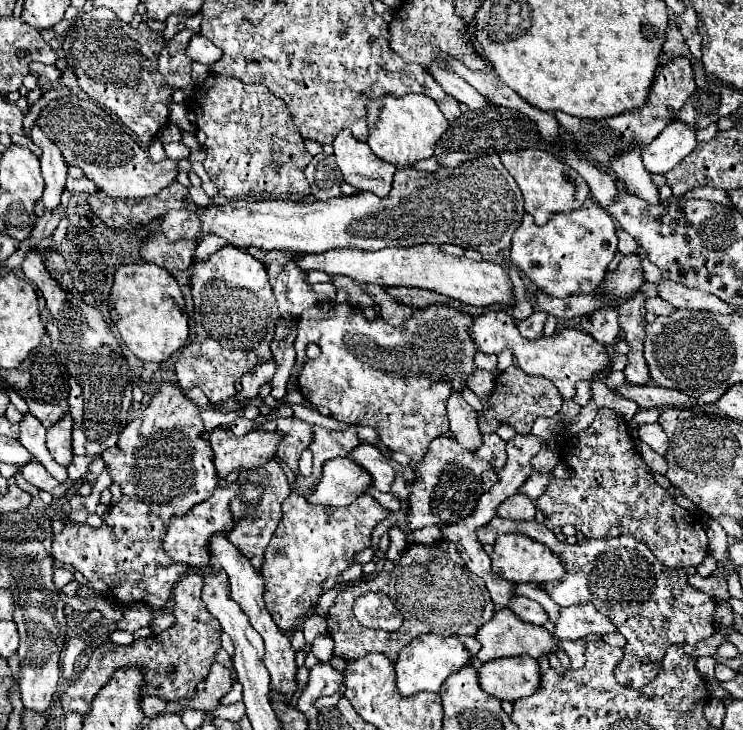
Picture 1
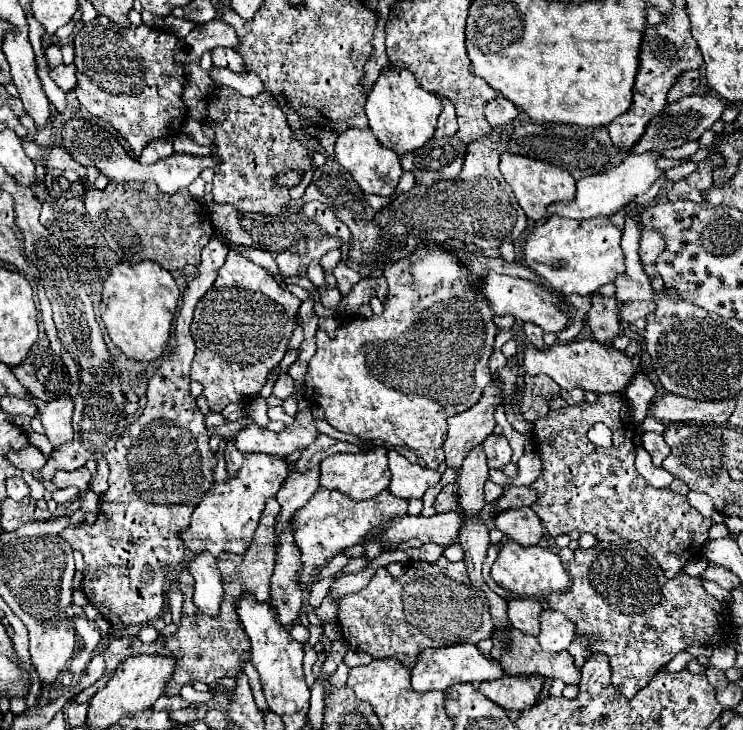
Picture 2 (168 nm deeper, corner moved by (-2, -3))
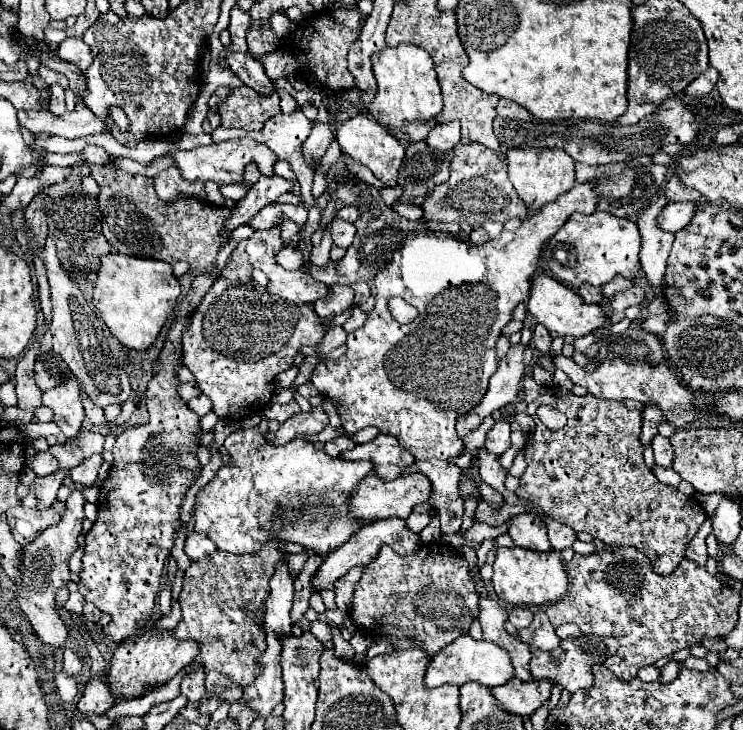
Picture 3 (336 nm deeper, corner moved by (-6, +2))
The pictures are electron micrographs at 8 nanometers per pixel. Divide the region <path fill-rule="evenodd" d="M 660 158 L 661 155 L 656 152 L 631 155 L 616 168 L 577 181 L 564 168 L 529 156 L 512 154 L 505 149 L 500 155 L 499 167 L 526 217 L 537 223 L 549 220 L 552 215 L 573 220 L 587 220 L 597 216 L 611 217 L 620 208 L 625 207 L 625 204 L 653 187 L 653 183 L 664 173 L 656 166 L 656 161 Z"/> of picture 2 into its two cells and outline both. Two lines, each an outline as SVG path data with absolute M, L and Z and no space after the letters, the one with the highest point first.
M502 150L499 162L500 172L506 183L512 188L522 211L530 220L543 221L546 210L552 203L569 202L573 200L576 193L576 181L564 168L559 168L543 160L532 159L529 156L512 154Z
M656 152L631 155L626 157L616 168L580 178L576 181L574 199L569 202L552 203L546 210L543 221L549 220L552 215L560 215L573 220L587 220L597 216L611 217L620 208L625 207L625 204L653 187L653 183L664 173L656 166L656 161L660 158L661 155Z

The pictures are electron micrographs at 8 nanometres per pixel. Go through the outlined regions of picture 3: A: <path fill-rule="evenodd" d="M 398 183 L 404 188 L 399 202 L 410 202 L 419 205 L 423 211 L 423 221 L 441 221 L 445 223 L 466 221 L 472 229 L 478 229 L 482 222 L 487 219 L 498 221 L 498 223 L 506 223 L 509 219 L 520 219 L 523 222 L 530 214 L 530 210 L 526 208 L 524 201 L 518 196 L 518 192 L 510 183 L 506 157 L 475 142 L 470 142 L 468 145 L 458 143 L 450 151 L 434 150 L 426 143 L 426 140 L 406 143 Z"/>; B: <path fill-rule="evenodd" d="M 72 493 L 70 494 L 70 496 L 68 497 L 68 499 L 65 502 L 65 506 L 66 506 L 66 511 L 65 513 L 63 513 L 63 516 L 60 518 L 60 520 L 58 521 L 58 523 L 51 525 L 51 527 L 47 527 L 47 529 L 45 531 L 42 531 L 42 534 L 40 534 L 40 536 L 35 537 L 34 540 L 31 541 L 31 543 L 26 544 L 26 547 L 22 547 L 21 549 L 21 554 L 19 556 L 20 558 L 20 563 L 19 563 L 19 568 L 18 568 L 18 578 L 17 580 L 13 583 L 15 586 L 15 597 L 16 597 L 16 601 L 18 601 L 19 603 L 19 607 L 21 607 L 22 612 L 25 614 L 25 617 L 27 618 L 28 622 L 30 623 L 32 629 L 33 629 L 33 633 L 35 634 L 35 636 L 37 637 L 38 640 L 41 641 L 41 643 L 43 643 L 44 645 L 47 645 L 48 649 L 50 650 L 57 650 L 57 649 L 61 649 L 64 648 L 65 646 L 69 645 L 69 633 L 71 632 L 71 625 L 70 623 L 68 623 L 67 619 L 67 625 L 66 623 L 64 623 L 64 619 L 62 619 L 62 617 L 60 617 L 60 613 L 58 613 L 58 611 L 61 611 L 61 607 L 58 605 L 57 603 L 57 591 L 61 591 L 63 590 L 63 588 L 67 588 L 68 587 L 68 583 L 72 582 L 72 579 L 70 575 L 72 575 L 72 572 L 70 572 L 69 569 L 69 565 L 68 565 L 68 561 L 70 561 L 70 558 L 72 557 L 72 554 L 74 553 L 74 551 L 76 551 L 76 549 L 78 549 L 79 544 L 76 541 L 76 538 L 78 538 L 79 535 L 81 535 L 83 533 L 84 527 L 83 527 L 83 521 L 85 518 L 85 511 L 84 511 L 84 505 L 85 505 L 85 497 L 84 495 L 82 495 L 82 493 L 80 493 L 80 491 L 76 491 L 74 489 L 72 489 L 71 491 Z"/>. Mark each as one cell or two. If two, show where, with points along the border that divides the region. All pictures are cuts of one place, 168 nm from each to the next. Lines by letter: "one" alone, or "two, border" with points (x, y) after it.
A: two, border (453, 150), (453, 157), (448, 167), (448, 177), (438, 184), (420, 205)
B: one

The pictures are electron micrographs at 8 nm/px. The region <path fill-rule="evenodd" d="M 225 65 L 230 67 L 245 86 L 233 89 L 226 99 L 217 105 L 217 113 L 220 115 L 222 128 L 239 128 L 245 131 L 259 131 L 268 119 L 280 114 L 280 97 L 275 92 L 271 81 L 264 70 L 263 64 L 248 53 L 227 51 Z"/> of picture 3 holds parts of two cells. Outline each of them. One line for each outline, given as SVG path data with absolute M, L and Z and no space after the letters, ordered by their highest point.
M227 51L225 65L230 67L245 86L261 95L269 95L275 92L271 81L264 70L263 64L248 53Z
M248 86L231 91L230 95L217 105L219 127L259 131L268 119L281 112L280 97L276 92L261 95Z

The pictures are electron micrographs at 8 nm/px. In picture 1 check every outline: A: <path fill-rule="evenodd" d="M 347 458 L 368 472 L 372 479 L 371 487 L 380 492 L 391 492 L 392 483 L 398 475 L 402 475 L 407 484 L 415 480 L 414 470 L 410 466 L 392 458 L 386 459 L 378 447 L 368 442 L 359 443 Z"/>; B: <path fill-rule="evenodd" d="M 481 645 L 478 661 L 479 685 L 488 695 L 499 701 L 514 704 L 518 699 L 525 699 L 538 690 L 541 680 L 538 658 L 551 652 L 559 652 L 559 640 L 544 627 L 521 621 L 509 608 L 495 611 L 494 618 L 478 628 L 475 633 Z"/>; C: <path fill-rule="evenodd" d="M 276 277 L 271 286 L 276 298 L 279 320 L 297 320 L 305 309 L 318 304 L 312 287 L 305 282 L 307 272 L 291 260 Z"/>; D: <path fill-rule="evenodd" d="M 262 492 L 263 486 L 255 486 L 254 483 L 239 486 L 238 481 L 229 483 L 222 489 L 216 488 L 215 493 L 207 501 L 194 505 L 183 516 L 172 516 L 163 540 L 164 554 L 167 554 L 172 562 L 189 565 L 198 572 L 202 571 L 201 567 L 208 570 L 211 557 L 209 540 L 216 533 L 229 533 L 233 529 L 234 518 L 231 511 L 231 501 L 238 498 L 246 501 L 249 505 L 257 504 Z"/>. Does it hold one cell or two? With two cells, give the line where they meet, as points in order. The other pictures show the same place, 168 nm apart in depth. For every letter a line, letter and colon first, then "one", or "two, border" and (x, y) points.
A: one
B: two, border (536, 660), (526, 655), (520, 655), (512, 657), (503, 656), (498, 659), (478, 663)
C: one
D: one

